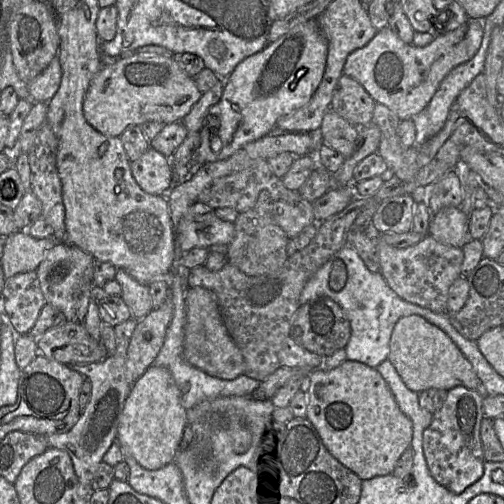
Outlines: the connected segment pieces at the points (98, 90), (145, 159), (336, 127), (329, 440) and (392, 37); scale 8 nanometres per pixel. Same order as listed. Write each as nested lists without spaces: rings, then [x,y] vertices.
[[[133,54],[102,66],[91,80],[83,101],[87,122],[103,135],[116,137],[127,128],[147,121],[181,122],[203,93],[179,63],[176,56],[180,55],[174,56]]]
[[[149,147],[135,161],[131,161],[132,174],[139,186],[152,195],[164,196],[173,186],[171,158]]]
[[[332,109],[324,115],[318,135],[323,144],[341,153],[345,159],[352,156],[360,128],[352,125]]]
[[[347,360],[330,371],[316,369],[310,372],[308,380],[307,419],[318,431],[330,454],[362,481],[392,474],[402,454],[411,448],[413,425],[399,408],[387,382],[377,369]]]
[[[471,18],[451,32],[435,34],[434,40],[424,47],[403,42],[387,26],[379,30],[367,45],[348,55],[343,74],[358,81],[376,103],[387,106],[400,120],[411,119],[426,108],[442,80],[453,68],[475,56],[481,46],[482,38],[483,21]]]

